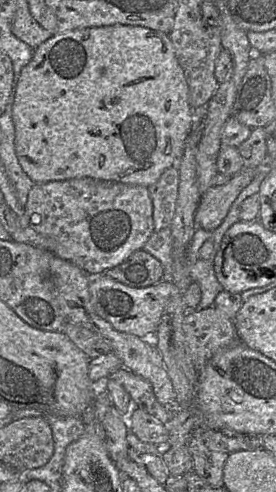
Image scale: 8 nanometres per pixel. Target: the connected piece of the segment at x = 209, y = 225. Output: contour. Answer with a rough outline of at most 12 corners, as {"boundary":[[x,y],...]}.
{"boundary":[[258,169],[212,186],[195,212],[197,229],[214,231]]}

